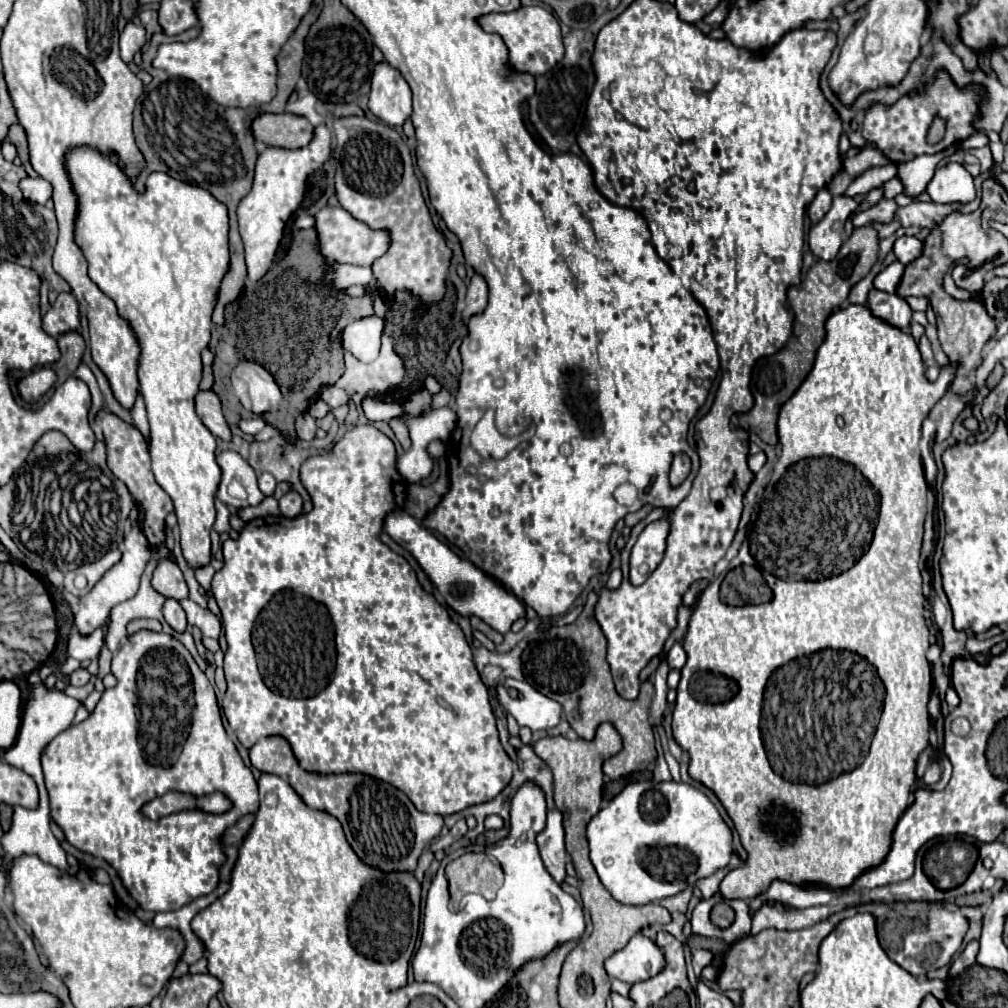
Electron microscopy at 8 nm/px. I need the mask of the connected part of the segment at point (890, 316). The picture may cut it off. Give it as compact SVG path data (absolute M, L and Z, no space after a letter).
M870 291L868 307L870 307L872 315L884 319L886 323L892 323L892 327L908 329L908 325L910 325L912 311L910 311L908 303L902 297L898 297L896 293L890 295L884 291Z

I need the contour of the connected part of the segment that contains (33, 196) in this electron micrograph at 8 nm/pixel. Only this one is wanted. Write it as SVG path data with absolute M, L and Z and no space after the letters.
M24 177L20 181L20 189L30 203L44 205L52 197L52 185L42 177Z

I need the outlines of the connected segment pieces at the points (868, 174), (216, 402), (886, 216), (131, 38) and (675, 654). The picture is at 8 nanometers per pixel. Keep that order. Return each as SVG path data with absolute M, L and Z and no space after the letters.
M884 165L884 167L872 167L864 171L860 177L852 181L852 185L844 191L848 197L850 195L864 195L880 185L884 185L888 179L896 177L896 165Z
M200 391L196 395L196 413L214 437L220 437L222 441L232 439L230 427L220 409L220 399L216 397L214 391Z
M882 197L878 205L866 209L866 211L856 213L854 219L852 219L852 223L854 223L854 227L864 227L864 225L874 223L874 221L878 221L878 223L890 223L892 217L894 217L894 213L896 213L896 209L898 209L898 205L896 205L894 199Z
M128 23L120 35L120 55L126 63L132 61L134 53L146 45L146 29L138 23Z
M674 643L674 647L668 653L668 667L670 669L682 669L686 663L686 653L680 643Z

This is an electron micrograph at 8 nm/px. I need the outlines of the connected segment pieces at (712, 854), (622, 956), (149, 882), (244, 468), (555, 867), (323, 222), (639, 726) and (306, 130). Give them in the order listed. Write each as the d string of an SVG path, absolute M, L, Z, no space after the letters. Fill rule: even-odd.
M636 781L628 783L604 809L588 823L590 859L602 885L624 905L656 903L684 891L698 879L724 869L732 855L732 833L714 803L694 785L676 781Z
M636 933L624 949L616 951L612 957L604 961L604 969L610 977L616 977L630 985L658 975L662 967L664 953L658 949L654 941L640 933Z
M142 629L134 635L128 635L126 643L118 649L118 653L114 655L112 659L112 673L114 677L118 679L118 685L114 689L106 689L102 699L98 701L96 709L88 715L86 721L78 723L78 725L70 725L64 733L60 733L44 751L42 755L42 767L44 767L44 781L46 781L46 787L48 787L48 793L50 793L50 809L52 809L52 819L64 829L66 833L66 839L80 851L86 851L90 855L96 855L96 857L102 857L106 859L120 875L124 887L128 889L128 893L138 901L138 905L146 911L176 911L176 907L184 907L188 905L192 899L200 897L200 895L208 895L216 889L218 885L218 879L220 879L220 865L224 863L224 853L222 853L222 847L220 847L220 837L222 833L234 825L240 817L248 815L248 813L254 813L258 809L258 789L256 789L256 779L252 775L252 771L244 765L238 749L234 747L232 739L228 737L228 733L224 731L224 725L222 725L222 717L220 717L220 707L216 703L216 695L214 695L214 689L208 681L208 677L204 675L204 671L196 665L196 661L192 659L190 651L172 635L160 631L148 631L148 629ZM168 791L182 791L182 793L192 793L192 795L208 795L208 793L214 793L214 791L222 791L226 797L230 797L230 801L234 803L234 807L228 811L228 813L222 813L222 815L210 815L210 813L204 813L204 811L180 811L180 813L172 813L172 815L166 815L166 817L160 817L156 821L148 819L142 815L142 807L156 799L156 795L164 795Z
M224 451L218 455L218 465L222 467L222 481L218 487L218 499L222 503L226 503L228 507L250 507L250 505L258 505L264 499L264 493L258 489L258 481L256 481L256 473L254 469L248 465L248 461L244 461L236 451ZM230 481L238 481L244 485L244 489L248 491L248 499L246 501L238 501L232 499L228 495L228 485Z
M558 809L548 811L548 821L544 831L536 837L542 861L550 875L562 883L566 877L566 847L564 847L564 825L562 825L562 813Z
M324 207L316 213L316 229L320 239L320 251L326 259L350 265L372 265L378 257L382 257L390 247L390 231L388 229L372 229L366 223L354 219L342 207Z
M594 591L588 593L584 611L574 623L564 627L552 625L540 631L542 639L534 639L522 653L522 671L526 681L536 691L540 691L542 695L548 695L550 699L556 699L564 707L564 715L570 727L578 733L578 737L590 741L594 737L598 723L604 723L604 721L612 723L618 729L618 733L622 735L624 747L618 755L606 759L604 773L610 779L620 779L634 771L644 771L656 759L652 725L648 721L652 689L650 685L642 685L642 691L638 699L634 701L622 699L616 693L612 675L610 675L610 665L606 661L606 637L598 621L594 619L596 601L598 601L598 595Z
M262 113L254 123L252 131L256 141L264 141L272 147L300 149L312 141L314 125L294 113Z

